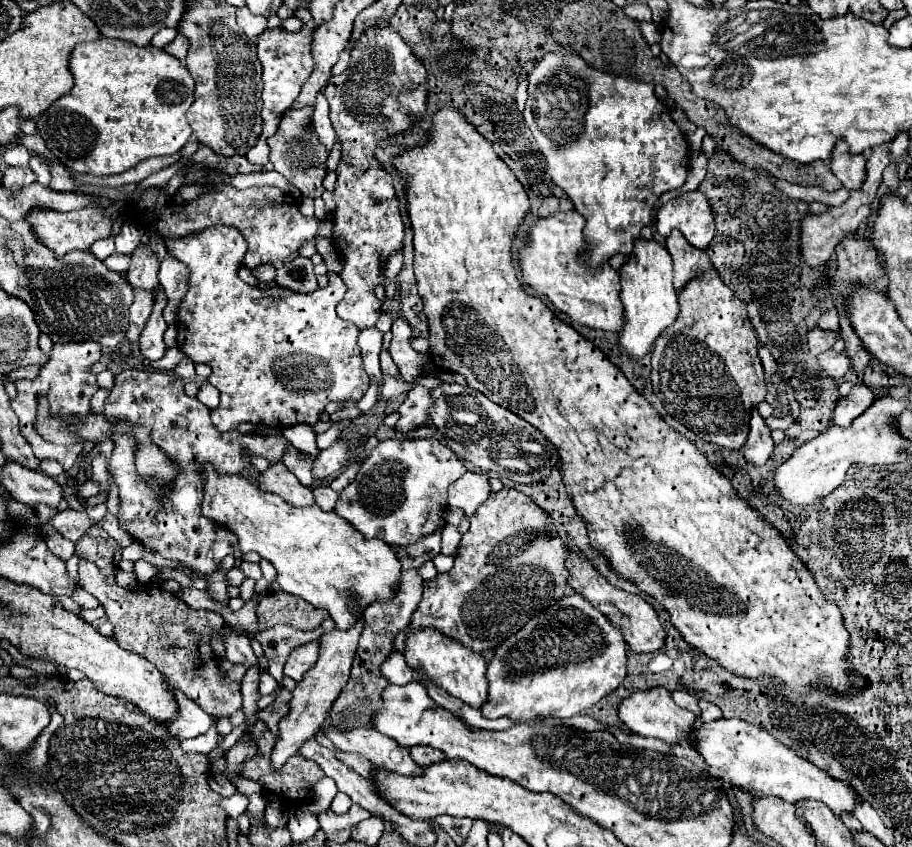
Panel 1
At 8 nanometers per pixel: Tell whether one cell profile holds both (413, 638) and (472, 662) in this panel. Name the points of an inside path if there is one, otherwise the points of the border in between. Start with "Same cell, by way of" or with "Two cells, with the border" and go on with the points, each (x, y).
Same cell, by way of (430, 655), (467, 655)

